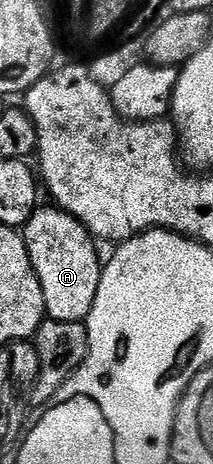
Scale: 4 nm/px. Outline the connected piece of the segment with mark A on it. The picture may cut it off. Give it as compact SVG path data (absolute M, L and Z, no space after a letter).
M49 206L37 207L36 213L24 223L22 235L34 274L42 286L47 319L58 322L87 321L98 294L102 256L96 253L97 241L91 232L68 212Z

